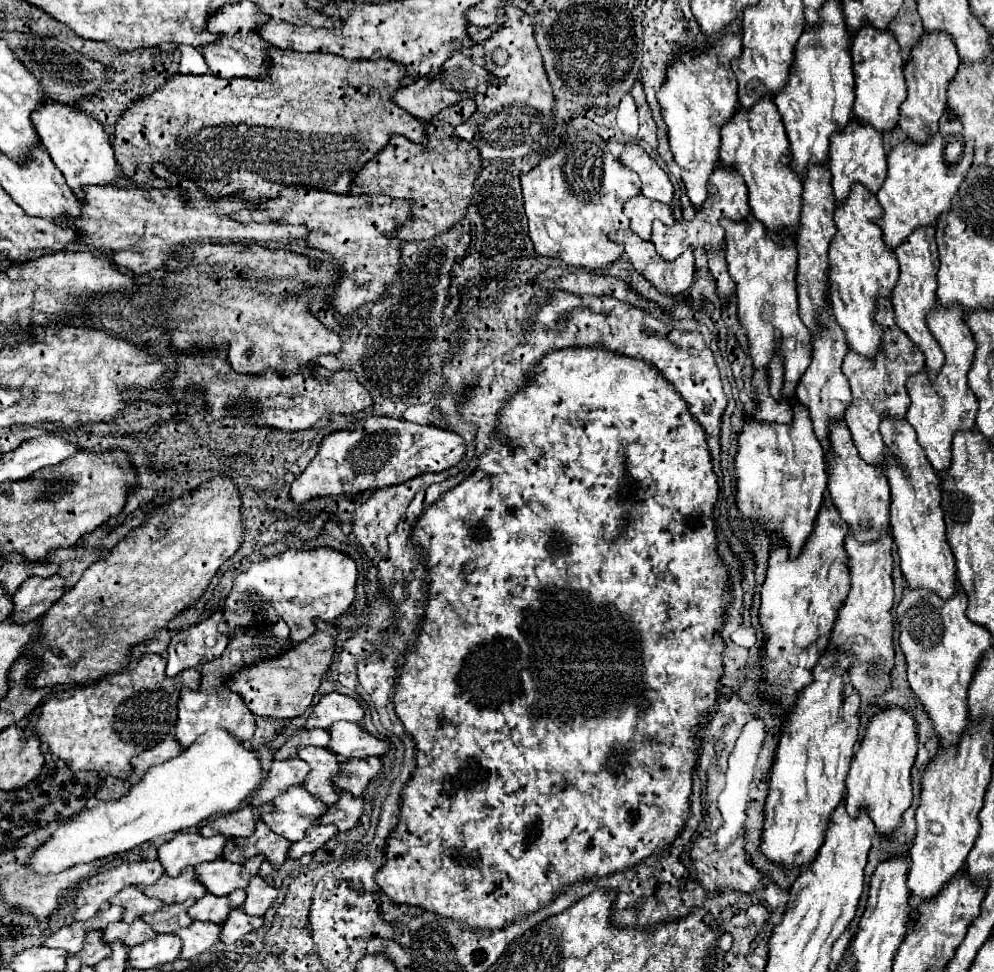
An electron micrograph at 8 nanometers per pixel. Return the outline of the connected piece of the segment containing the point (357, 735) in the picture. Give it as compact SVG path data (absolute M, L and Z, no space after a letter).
M336 722L332 724L330 732L330 744L328 748L342 756L344 760L348 758L366 758L366 756L384 756L388 752L388 742L378 740L358 724L350 722Z

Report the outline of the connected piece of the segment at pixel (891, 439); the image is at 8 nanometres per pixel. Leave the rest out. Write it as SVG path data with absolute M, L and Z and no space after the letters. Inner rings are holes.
M884 418L880 424L880 434L890 450L886 464L886 476L892 490L890 504L890 526L892 536L898 544L900 568L908 588L926 588L940 598L952 598L958 588L956 580L956 560L946 540L946 524L944 512L940 508L940 480L930 466L924 450L916 440L914 428L906 420L890 420ZM902 470L910 472L910 478L904 478Z

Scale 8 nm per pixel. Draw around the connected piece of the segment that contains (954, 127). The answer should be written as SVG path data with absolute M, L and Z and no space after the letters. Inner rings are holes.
M946 112L940 120L940 130L932 134L926 144L904 140L888 154L888 176L876 194L880 206L884 208L884 216L878 224L884 232L888 248L898 248L916 228L936 226L938 216L952 210L952 198L972 166L972 140L962 132L960 120ZM948 144L962 144L962 154L954 162L946 158Z

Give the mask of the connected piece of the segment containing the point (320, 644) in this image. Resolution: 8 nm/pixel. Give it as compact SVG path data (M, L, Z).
M318 620L316 626L318 632L314 636L296 644L286 654L270 660L260 660L258 664L252 664L252 668L244 668L236 672L232 680L228 680L228 688L238 692L246 700L246 706L252 714L288 720L302 716L308 710L322 682L322 676L328 672L332 664L332 656L336 652L336 636L340 632L334 624L326 624L322 620Z

